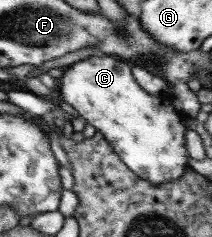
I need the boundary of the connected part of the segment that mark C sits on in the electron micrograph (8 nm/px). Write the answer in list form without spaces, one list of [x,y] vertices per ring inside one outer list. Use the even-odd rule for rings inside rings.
[[[92,55],[63,69],[59,92],[65,103],[108,139],[139,177],[153,185],[177,180],[190,163],[183,147],[185,127],[170,98],[143,91],[143,86],[134,78],[133,69],[119,58]]]

